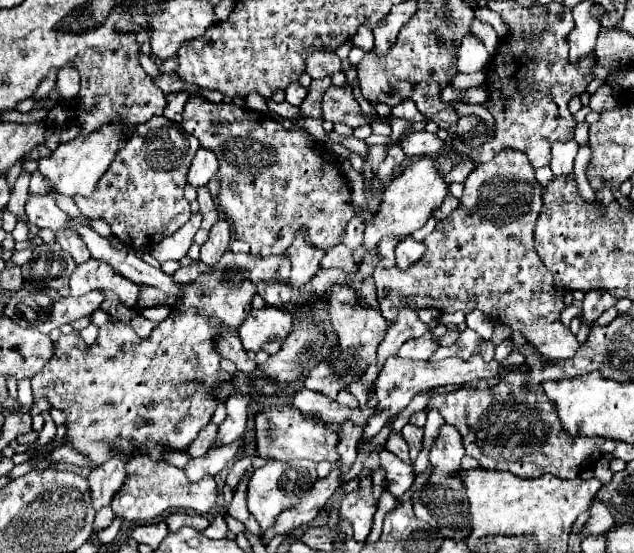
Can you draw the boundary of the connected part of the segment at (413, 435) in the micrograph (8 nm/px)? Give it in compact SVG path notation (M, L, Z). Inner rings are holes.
M406 424L406 426L402 428L402 436L406 438L406 442L408 442L408 446L410 446L410 460L414 462L416 456L418 456L418 452L422 450L424 430L422 430L422 428L416 428L416 426L412 426L412 424Z

